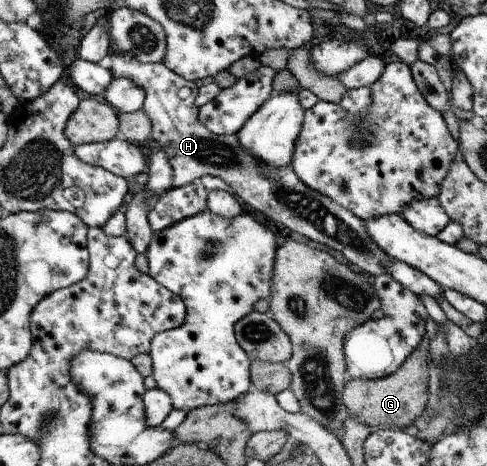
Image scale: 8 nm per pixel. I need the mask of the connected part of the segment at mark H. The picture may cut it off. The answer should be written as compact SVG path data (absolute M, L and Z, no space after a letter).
M109 52L112 60L110 72L112 76L120 78L130 78L134 84L138 84L144 92L144 104L142 110L146 112L146 116L150 118L152 125L152 142L156 142L168 156L168 162L173 168L173 181L178 185L184 186L194 182L194 180L206 175L222 178L228 186L230 186L232 193L238 194L238 198L242 198L246 204L250 204L252 208L256 208L258 212L266 214L267 220L274 220L284 224L287 228L299 234L303 234L309 240L312 240L318 245L328 246L341 252L349 262L357 265L368 277L375 277L379 274L388 274L384 268L388 264L392 264L393 259L386 254L380 246L374 242L366 234L366 226L358 216L354 216L350 210L346 210L344 206L336 204L330 198L314 192L308 188L306 184L298 178L292 166L286 168L276 168L270 166L266 162L262 162L260 158L254 158L250 151L238 142L238 136L233 135L216 135L210 132L203 126L202 122L198 120L199 108L194 104L196 96L198 96L197 83L188 82L182 76L178 76L174 71L170 70L166 64L154 62L138 62L132 54L120 54L120 52Z

